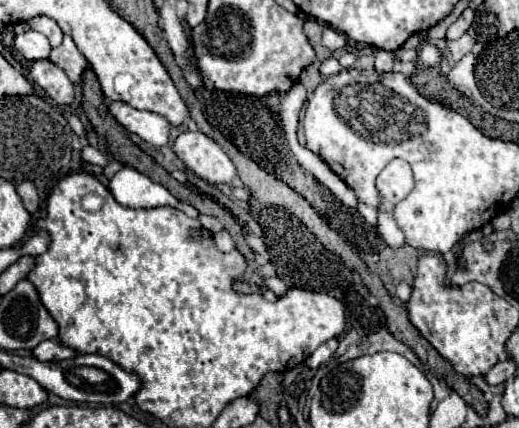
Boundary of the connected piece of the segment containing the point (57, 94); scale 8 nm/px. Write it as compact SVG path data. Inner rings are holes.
M33 61L29 67L29 79L37 83L57 105L73 103L73 83L51 61Z

